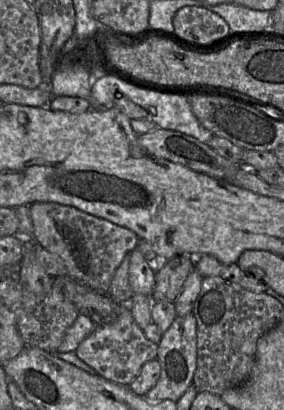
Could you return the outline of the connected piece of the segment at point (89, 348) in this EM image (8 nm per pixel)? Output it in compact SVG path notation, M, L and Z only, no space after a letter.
M120 303L121 310L115 321L97 325L75 350L80 360L94 369L105 379L129 386L140 372L142 366L157 358L158 344L150 341L135 322L130 306Z

